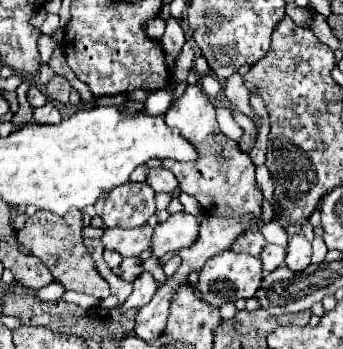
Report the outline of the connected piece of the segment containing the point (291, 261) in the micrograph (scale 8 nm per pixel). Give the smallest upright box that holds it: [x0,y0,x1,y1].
[285,235,311,271]

